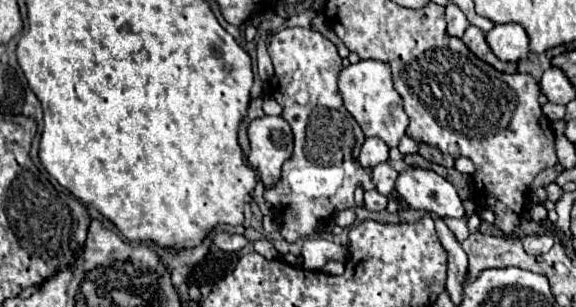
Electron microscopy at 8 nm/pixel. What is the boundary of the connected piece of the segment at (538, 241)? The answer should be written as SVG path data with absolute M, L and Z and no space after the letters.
M544 234L541 236L531 235L526 236L522 240L523 248L529 255L544 254L552 248L555 243L555 237L552 234Z

